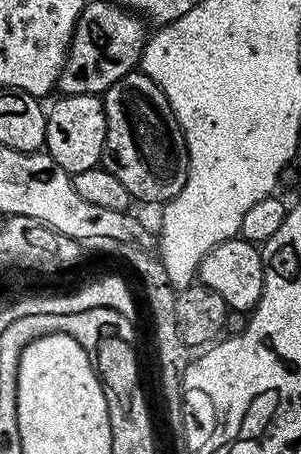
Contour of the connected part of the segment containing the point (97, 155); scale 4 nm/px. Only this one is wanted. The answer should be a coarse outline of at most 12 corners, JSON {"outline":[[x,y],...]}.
{"outline":[[65,96],[48,113],[47,152],[70,175],[104,160],[99,96]]}

